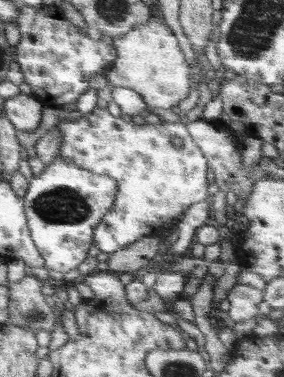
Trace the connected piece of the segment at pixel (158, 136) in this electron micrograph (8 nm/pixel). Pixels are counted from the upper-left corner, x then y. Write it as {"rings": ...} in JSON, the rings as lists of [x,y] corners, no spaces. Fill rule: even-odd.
{"rings":[[[98,106],[89,114],[82,115],[79,120],[62,119],[57,125],[62,133],[62,143],[57,153],[59,156],[70,158],[77,166],[110,176],[117,182],[118,192],[113,206],[95,230],[94,246],[108,254],[122,250],[125,246],[140,241],[142,237],[159,236],[169,226],[177,224],[189,206],[205,201],[210,196],[208,185],[211,181],[208,159],[190,137],[186,125],[162,121],[162,124],[138,126],[133,121],[124,122],[120,116],[112,116],[112,111],[113,108]]]}

